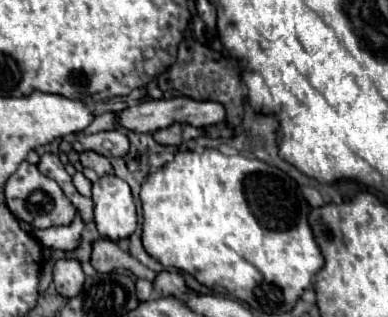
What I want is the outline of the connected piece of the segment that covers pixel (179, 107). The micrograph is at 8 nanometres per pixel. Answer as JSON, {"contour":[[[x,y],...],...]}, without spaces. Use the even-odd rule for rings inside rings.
{"contour":[[[175,97],[175,99],[159,99],[159,101],[149,99],[143,103],[135,103],[135,105],[131,105],[119,113],[119,125],[129,129],[129,131],[139,131],[139,133],[153,133],[153,131],[171,127],[175,121],[187,123],[193,127],[219,125],[219,123],[227,121],[227,111],[217,101],[195,101],[191,97]]]}

